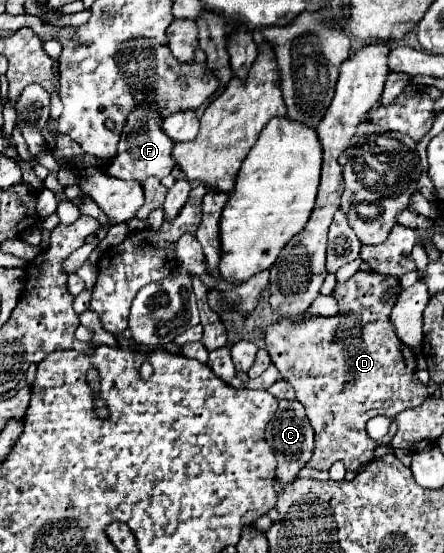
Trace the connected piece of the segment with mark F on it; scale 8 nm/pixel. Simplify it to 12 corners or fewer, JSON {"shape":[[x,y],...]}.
{"shape":[[137,104],[107,174],[169,176],[173,140],[157,104]]}

